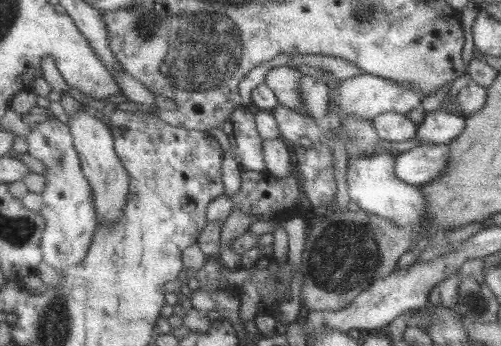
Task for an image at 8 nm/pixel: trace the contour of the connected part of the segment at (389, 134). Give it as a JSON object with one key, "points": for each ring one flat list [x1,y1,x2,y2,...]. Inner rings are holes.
{"points":[[381,113,372,118,380,140,407,142,416,136,417,125,409,115,401,113]]}

